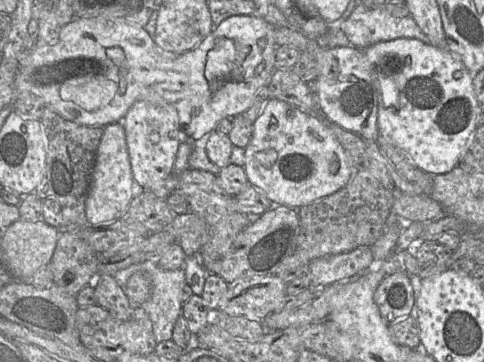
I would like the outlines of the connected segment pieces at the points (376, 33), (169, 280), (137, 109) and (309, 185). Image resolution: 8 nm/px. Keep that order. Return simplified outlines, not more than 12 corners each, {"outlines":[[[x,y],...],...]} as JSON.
{"outlines":[[[359,3],[340,29],[350,45],[431,39],[411,16]],[[139,262],[115,274],[124,288],[137,272],[146,274],[152,293],[141,306],[156,342],[171,340],[182,313],[182,268],[165,270]],[[135,102],[121,122],[139,190],[174,174],[176,111]],[[272,97],[244,148],[248,183],[298,209],[350,180],[317,114]]]}

